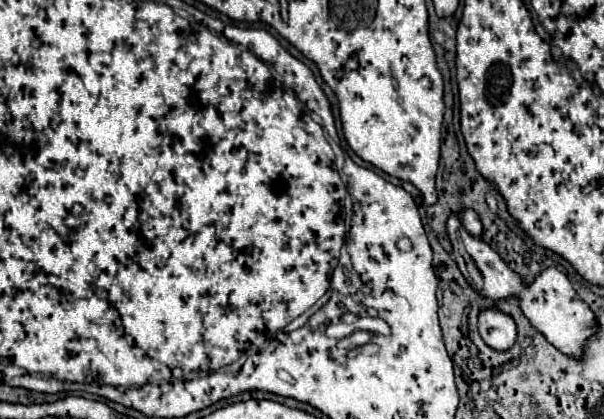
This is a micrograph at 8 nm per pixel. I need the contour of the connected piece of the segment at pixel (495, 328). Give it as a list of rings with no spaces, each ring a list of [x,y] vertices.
[[[484,309],[478,317],[478,331],[486,345],[496,351],[506,351],[514,345],[516,339],[516,323],[510,315],[498,309]]]

